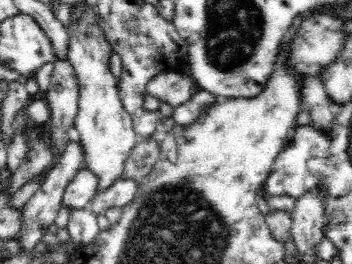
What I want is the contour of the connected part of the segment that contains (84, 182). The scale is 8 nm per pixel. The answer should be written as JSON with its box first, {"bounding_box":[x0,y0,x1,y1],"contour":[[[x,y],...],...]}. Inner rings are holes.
{"bounding_box":[62,168,98,213],"contour":[[[83,168],[76,173],[62,197],[62,203],[69,209],[69,213],[75,209],[89,208],[98,190],[98,181],[97,176],[89,169]]]}

